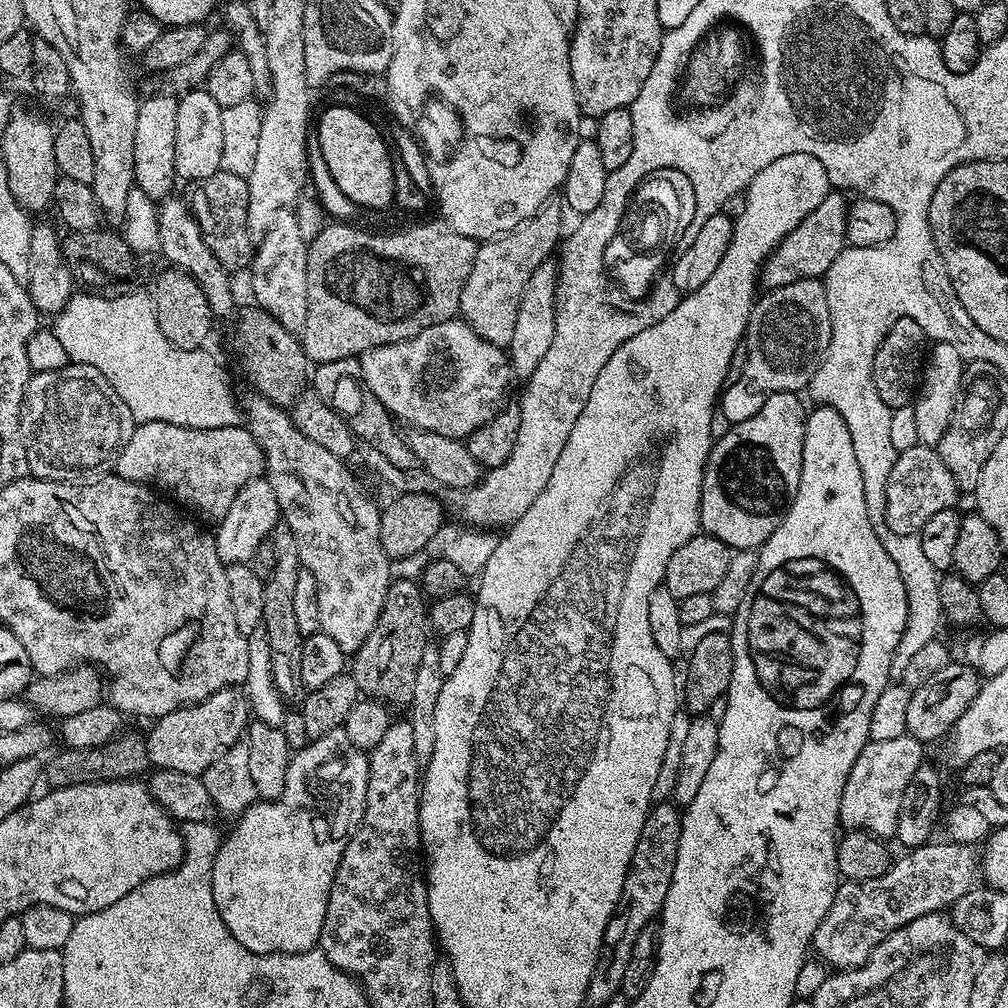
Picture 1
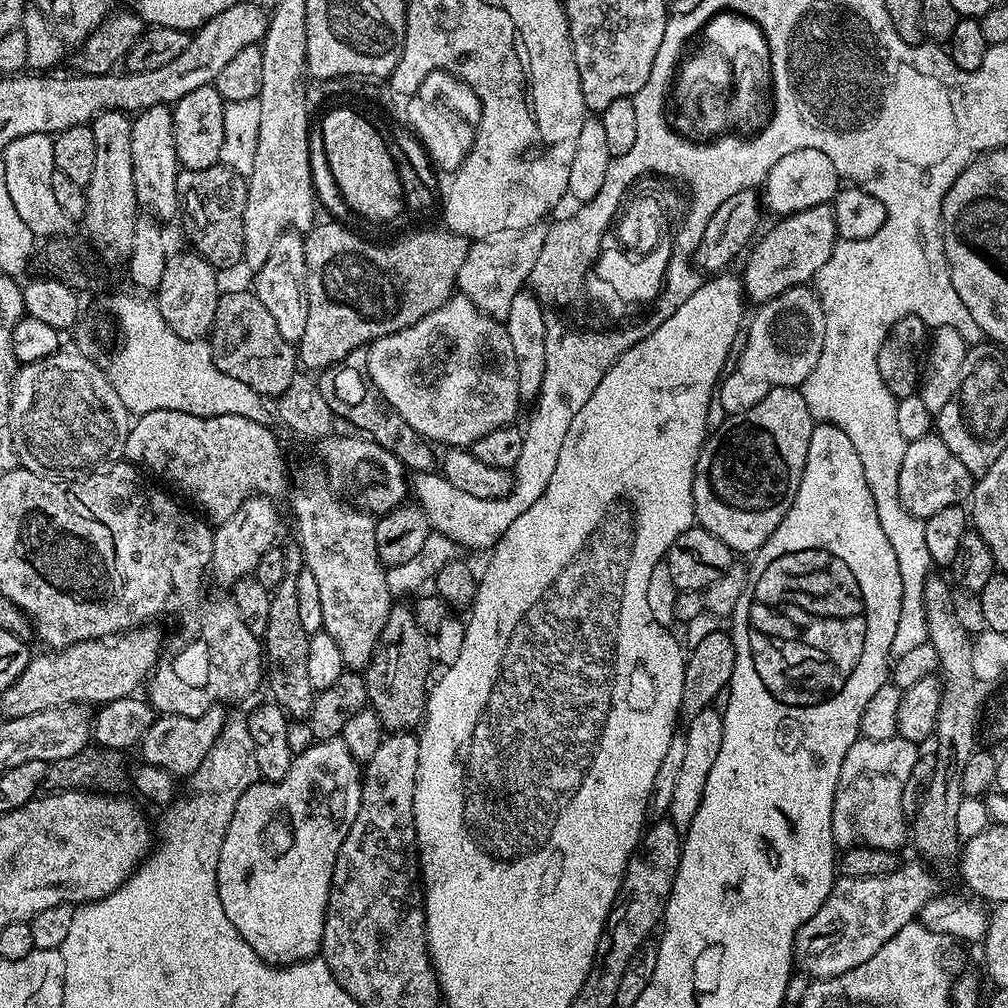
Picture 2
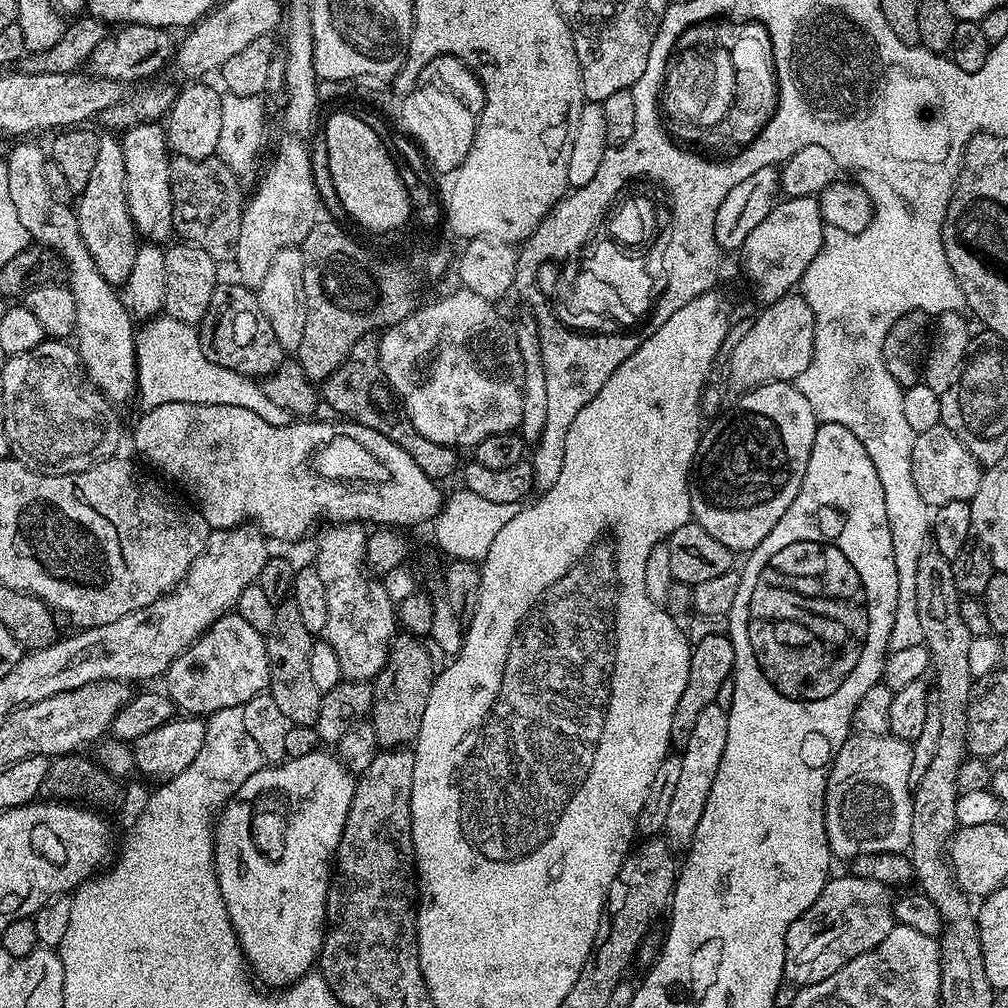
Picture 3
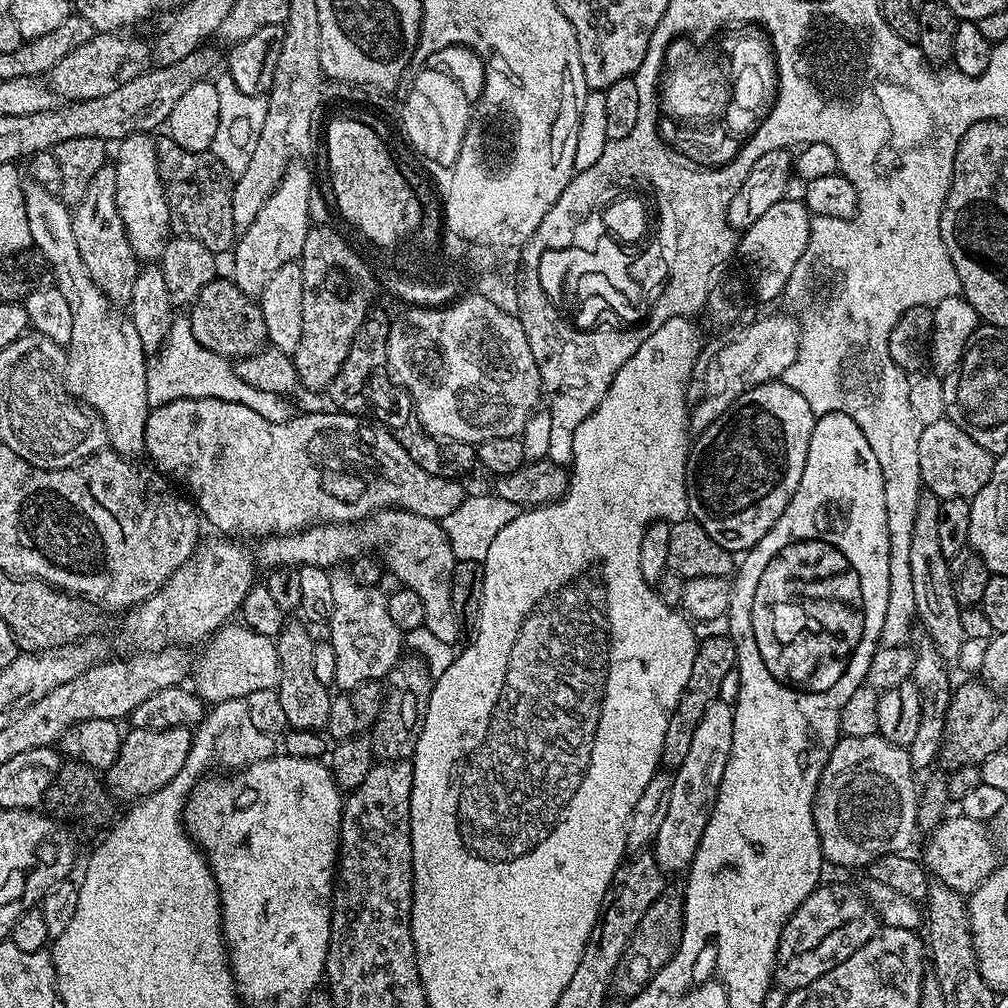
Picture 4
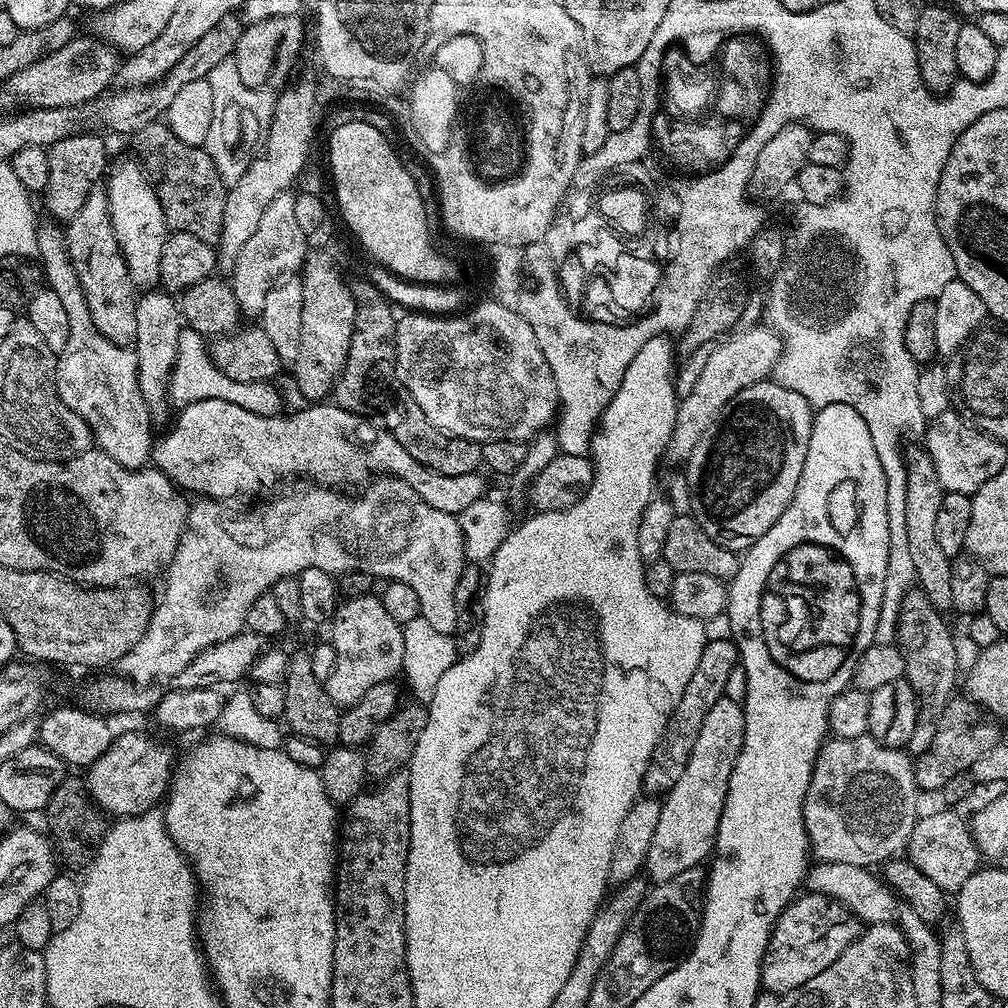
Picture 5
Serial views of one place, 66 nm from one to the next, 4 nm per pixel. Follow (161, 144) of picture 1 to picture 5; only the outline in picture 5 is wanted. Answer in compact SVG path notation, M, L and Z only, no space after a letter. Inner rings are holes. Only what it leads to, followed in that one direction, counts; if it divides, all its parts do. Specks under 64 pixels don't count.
M135 158L113 159L106 172L106 191L110 202L110 222L114 226L114 238L118 238L122 258L126 258L126 270L130 270L130 278L137 289L155 289L160 284L162 246L166 246L170 229L162 214L158 194L152 189L140 161Z

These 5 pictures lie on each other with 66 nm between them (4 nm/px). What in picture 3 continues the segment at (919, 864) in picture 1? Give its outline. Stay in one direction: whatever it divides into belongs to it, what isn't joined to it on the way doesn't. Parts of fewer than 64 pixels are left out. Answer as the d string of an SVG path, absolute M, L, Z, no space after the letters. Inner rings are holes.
M851 874L833 875L822 894L792 925L786 934L784 979L797 986L822 982L846 962L866 950L874 950L894 926L893 889L882 882L870 882Z

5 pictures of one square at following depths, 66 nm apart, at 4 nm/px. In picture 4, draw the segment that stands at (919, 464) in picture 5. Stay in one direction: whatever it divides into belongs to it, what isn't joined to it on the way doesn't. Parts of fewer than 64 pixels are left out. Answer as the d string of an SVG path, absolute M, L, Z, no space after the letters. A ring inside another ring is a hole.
M921 495L918 514L914 518L914 539L910 542L910 578L914 582L914 602L919 623L928 631L927 639L942 654L946 662L959 661L962 654L962 614L960 603L954 598L954 586L950 578L948 560L942 554L938 542L938 510L940 497Z

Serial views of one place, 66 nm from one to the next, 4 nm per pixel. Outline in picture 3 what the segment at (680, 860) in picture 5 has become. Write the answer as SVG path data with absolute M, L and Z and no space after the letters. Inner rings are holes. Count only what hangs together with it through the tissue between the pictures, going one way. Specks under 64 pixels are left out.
M711 704L702 710L702 714L698 714L698 722L687 744L683 745L680 756L682 775L678 778L674 798L670 798L670 814L666 814L663 831L673 849L687 849L694 838L694 830L698 830L702 810L706 810L706 798L710 798L710 786L714 786L714 774L718 774L718 762L722 762L722 750L726 750L727 729L727 708Z

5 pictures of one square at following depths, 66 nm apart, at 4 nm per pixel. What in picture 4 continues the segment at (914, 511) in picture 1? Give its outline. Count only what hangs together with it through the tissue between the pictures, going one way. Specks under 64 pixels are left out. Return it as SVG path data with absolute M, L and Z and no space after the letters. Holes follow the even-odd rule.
M951 418L923 425L918 438L918 466L923 487L941 500L955 496L974 497L992 473L993 453L978 446L970 438L967 427L955 424Z

